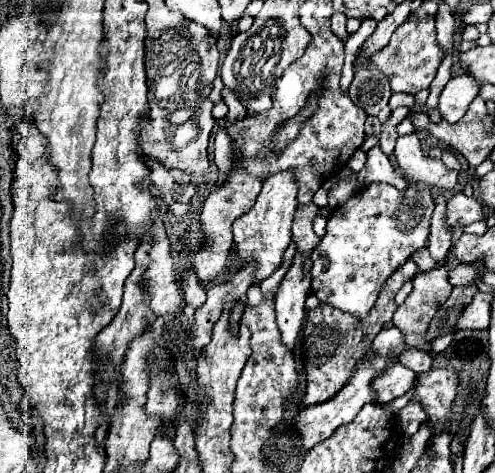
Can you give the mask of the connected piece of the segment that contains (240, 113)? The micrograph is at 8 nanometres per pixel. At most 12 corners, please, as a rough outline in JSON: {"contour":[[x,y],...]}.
{"contour":[[225,87],[222,98],[229,108],[228,121],[243,120],[245,107],[233,91]]}

